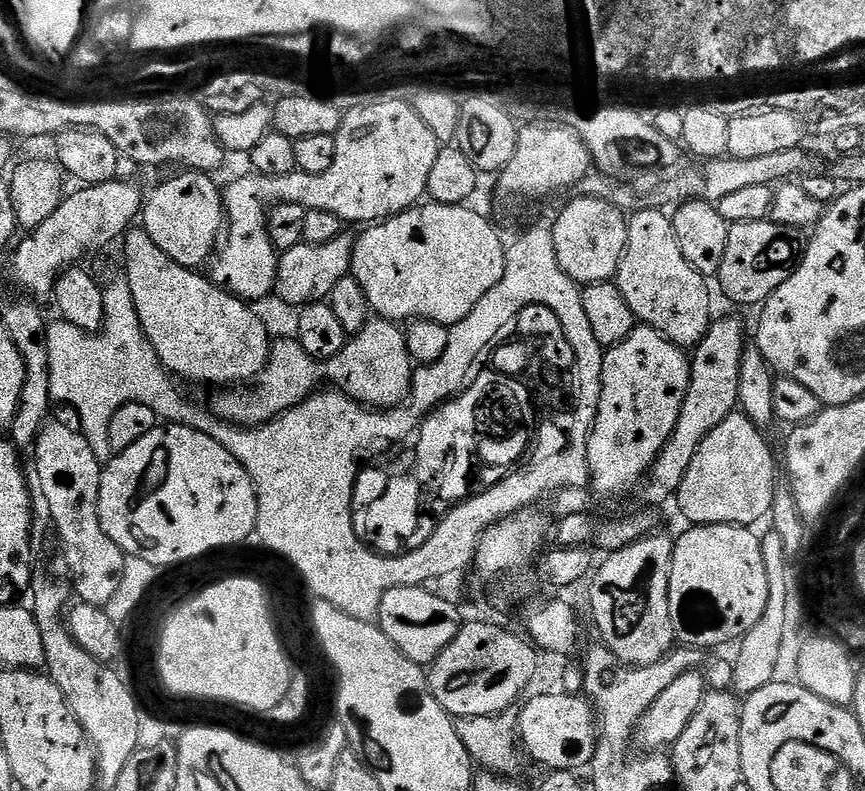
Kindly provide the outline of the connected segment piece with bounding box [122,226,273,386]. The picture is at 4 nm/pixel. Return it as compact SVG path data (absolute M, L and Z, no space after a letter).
M143 226L129 228L122 237L123 244L122 276L134 294L134 310L138 310L150 346L169 373L181 381L220 384L216 386L244 386L255 381L268 365L273 345L263 318L252 309L255 307L231 296L207 275L178 266L170 254L158 250Z

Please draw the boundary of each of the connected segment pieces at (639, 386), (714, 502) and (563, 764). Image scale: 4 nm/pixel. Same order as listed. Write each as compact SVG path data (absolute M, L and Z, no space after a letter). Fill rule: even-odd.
M637 326L621 344L615 344L605 351L602 362L602 398L598 402L598 414L592 432L588 435L591 491L601 492L604 496L616 496L627 488L635 489L647 477L648 469L658 458L662 446L678 422L678 414L691 381L692 365L685 349L679 348L653 328Z
M737 410L698 446L698 454L694 454L694 462L690 462L690 470L686 470L678 493L680 512L689 520L689 525L756 526L763 516L765 519L771 513L778 491L778 460L772 457L772 448L764 436L748 416Z
M563 690L530 696L523 701L524 709L518 712L518 740L523 751L527 755L529 752L538 763L545 764L545 769L553 772L587 769L598 739L598 716L593 705L583 695Z

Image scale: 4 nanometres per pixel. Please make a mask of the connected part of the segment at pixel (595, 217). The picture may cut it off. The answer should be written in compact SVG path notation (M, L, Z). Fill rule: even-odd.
M577 195L575 199L576 200L570 201L569 204L557 214L556 221L551 221L550 224L552 233L554 234L554 251L558 254L558 266L566 275L568 275L568 277L576 281L576 283L581 286L587 286L589 284L603 284L611 281L613 277L615 277L616 271L620 268L620 260L624 256L626 242L628 241L628 221L625 213L621 211L621 209L617 208L611 200L600 200L597 196Z

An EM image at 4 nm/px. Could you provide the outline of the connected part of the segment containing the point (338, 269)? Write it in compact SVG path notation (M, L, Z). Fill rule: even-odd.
M341 234L325 244L301 242L290 250L280 252L276 262L275 295L280 295L282 303L296 304L295 306L327 301L338 282L351 273L355 245L355 239L351 235L348 237L348 234Z

